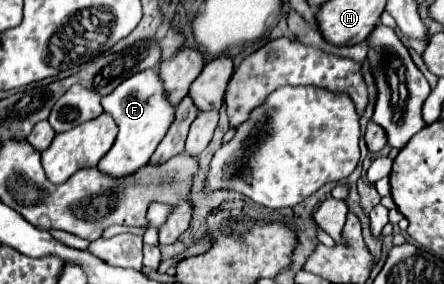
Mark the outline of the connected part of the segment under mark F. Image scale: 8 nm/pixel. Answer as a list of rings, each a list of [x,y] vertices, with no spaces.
[[[144,70],[130,78],[126,78],[120,86],[114,88],[108,96],[102,98],[102,108],[114,118],[118,124],[118,136],[114,146],[104,154],[104,158],[98,162],[98,170],[102,174],[108,174],[112,178],[126,178],[136,174],[142,166],[148,164],[150,156],[154,154],[156,146],[164,138],[166,130],[172,124],[174,108],[168,104],[164,96],[164,88],[160,84],[156,70]]]

